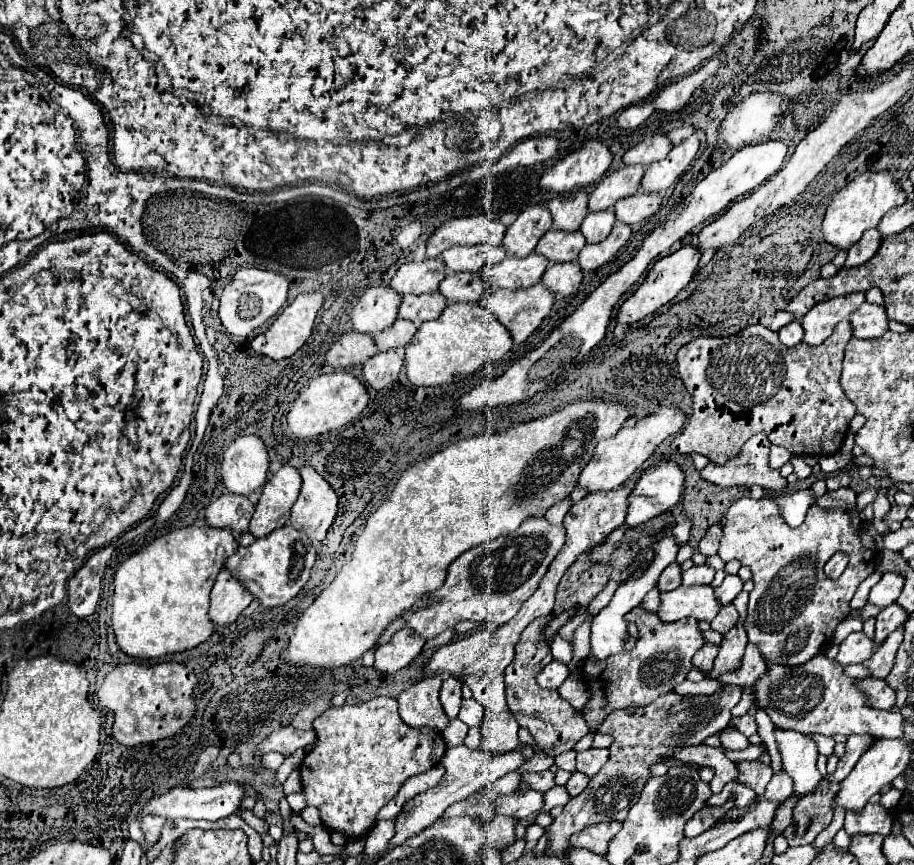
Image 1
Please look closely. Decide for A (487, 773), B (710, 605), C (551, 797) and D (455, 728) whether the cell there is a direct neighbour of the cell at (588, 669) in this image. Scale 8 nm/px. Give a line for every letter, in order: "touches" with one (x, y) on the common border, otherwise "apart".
A: apart
B: touches (676, 619)
C: apart
D: apart

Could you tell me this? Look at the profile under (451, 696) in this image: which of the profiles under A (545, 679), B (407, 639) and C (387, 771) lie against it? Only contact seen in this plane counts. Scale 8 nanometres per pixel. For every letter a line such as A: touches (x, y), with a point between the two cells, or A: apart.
A: apart
B: apart
C: apart

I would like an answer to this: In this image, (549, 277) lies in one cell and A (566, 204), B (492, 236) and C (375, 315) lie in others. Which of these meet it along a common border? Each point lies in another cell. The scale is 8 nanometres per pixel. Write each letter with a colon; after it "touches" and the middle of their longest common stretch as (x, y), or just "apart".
A: apart
B: apart
C: apart

